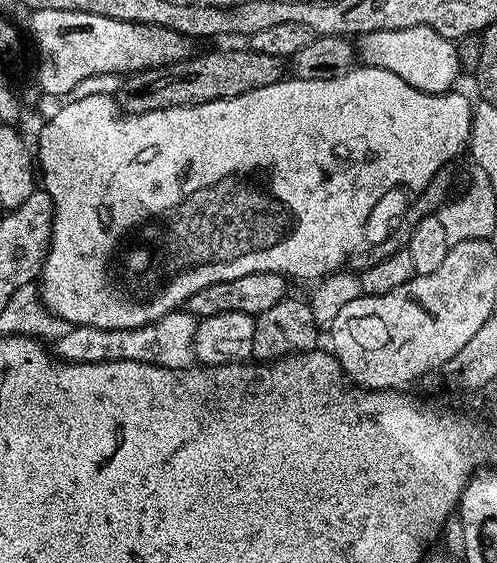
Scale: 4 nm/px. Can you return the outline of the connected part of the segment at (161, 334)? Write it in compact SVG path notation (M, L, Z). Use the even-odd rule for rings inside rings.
M185 309L170 311L165 317L137 329L97 329L72 326L65 337L54 340L53 351L69 363L101 361L141 361L158 367L190 367L196 362L195 334L199 320Z

